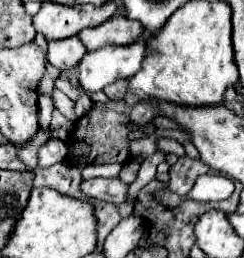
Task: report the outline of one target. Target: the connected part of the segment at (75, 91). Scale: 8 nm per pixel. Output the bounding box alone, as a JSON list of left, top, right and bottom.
[55,81,85,101]

